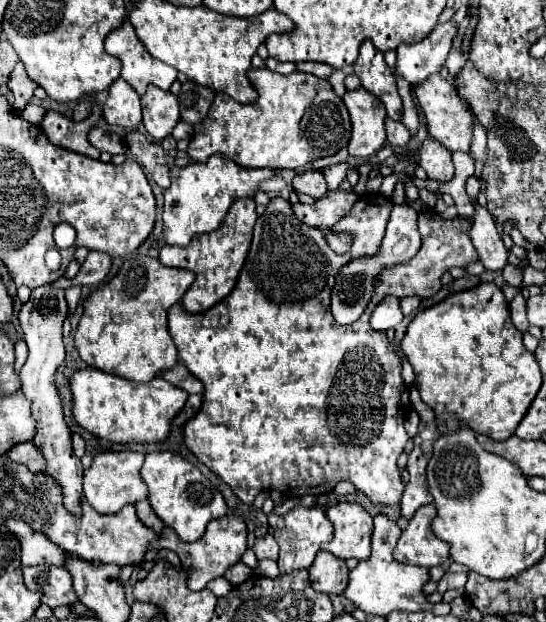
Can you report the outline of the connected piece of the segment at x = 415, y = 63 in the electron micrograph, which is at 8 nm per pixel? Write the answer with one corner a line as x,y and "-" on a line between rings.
448,21
440,23
432,33
414,45
400,45
396,49
398,73
410,83
422,83
428,75
440,71
450,51
450,43
458,33
458,25

